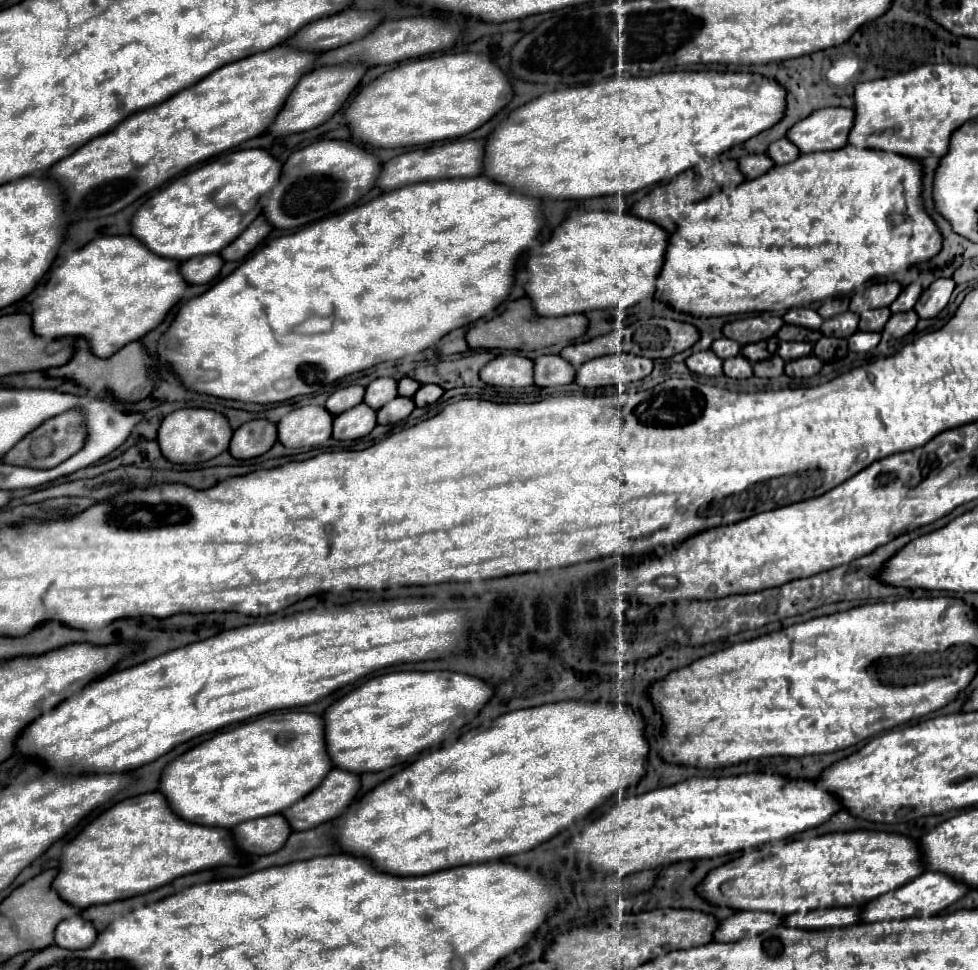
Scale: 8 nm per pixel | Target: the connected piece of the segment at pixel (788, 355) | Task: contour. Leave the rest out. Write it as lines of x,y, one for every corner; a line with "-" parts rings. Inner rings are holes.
781,342
781,344
779,344
779,350
777,350
777,354
779,354
785,362
803,358
803,356
807,356
807,354
811,354
811,352
813,352
813,344
809,344
809,342

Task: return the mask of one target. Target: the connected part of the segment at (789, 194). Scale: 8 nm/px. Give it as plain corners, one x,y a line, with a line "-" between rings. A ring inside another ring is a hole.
851,144
839,148
839,150
829,150
829,152
811,152
811,154
801,154
797,160
785,164
785,166
773,166
769,172
755,180
745,180
741,186
733,188
731,192
727,190
717,190
717,194
711,194
709,198
689,204
681,210
677,216
677,232
671,234
669,242
669,254
665,256
665,270
661,272
661,294
657,294
661,300
669,302
675,310
689,312
693,316
701,318
711,318
711,316
729,316
729,314
745,314
745,312
777,312
785,314
785,310
793,306
809,306
813,302
833,298
833,296
847,296
853,292
857,286
865,284
871,278
877,276
893,276
899,270
907,270
915,264
927,262
933,256
937,256
943,248
943,234
937,230
935,220
927,214
925,204
923,204
923,166
919,160
885,152
885,150
869,150
869,148
855,148
-
891,212
905,212
911,216
911,220
903,222
901,226
885,226
885,218

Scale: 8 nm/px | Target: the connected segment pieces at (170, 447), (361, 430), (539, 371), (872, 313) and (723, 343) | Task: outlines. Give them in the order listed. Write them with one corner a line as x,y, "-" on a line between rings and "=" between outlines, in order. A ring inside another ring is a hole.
181,408
163,418
157,442
167,460
177,464
199,464
225,452
231,438
233,428
229,426
229,420
221,412
207,408
=
361,402
353,410
347,410
333,420
333,438
357,440
367,436
375,426
377,426
375,410
365,402
=
549,354
535,360
535,384
537,386
563,386
573,382
575,368
561,356
=
879,308
879,310
867,310
861,314
861,322
859,322
859,330
877,330
881,332
883,326
887,324
891,316
889,308
=
719,338
719,340
713,342
711,350
713,350
721,360
725,360
725,358
733,358
733,356
737,356
737,354
741,352
741,346
739,346
737,342
729,340
729,338

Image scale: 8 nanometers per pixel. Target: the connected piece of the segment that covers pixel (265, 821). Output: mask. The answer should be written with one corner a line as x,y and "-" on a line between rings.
273,814
241,822
239,826
233,828
233,832
241,850
255,856
263,856
277,852
287,842
293,830
283,814

